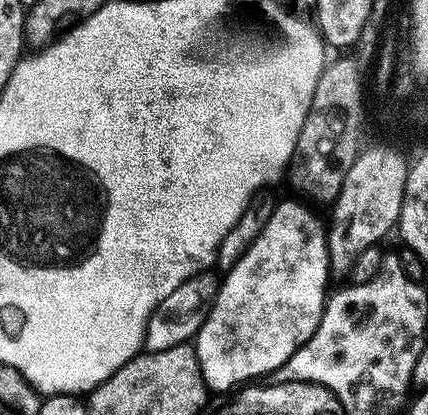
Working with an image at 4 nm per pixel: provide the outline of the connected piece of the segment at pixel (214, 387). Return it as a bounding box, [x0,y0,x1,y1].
[193,199,331,393]

